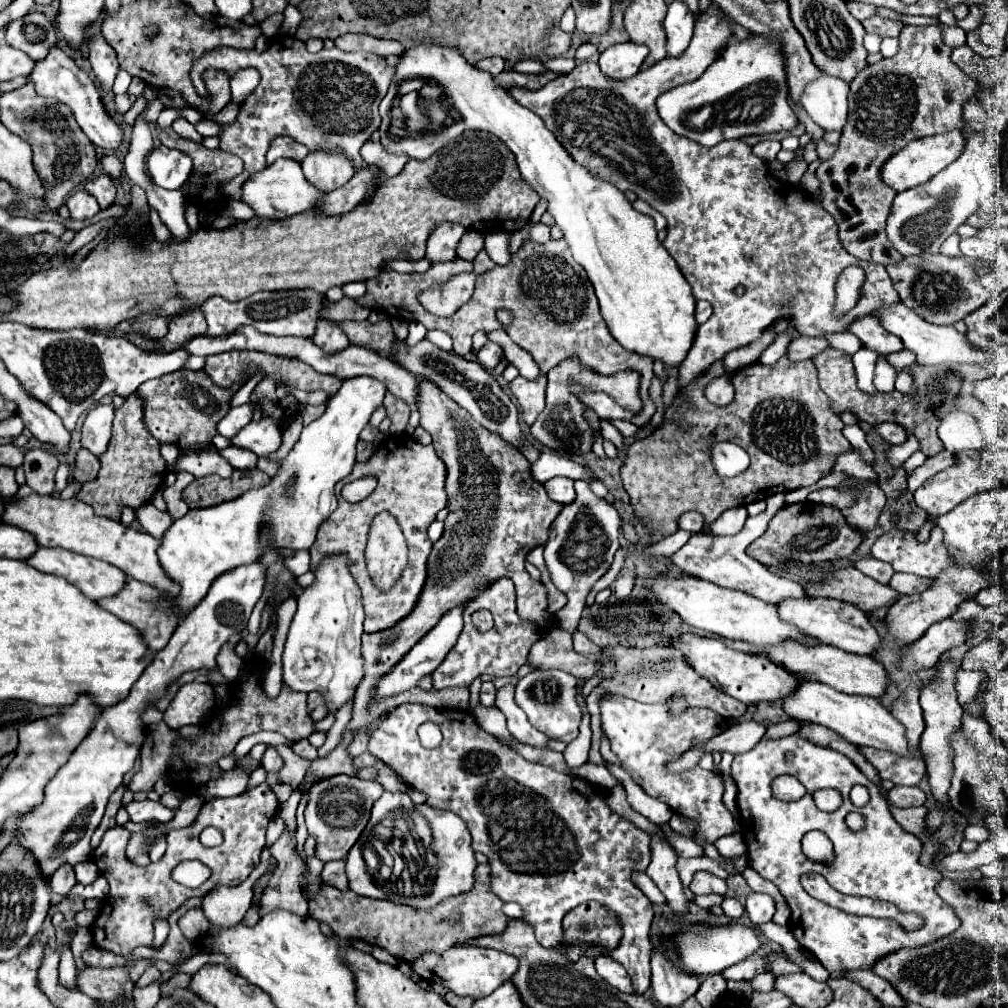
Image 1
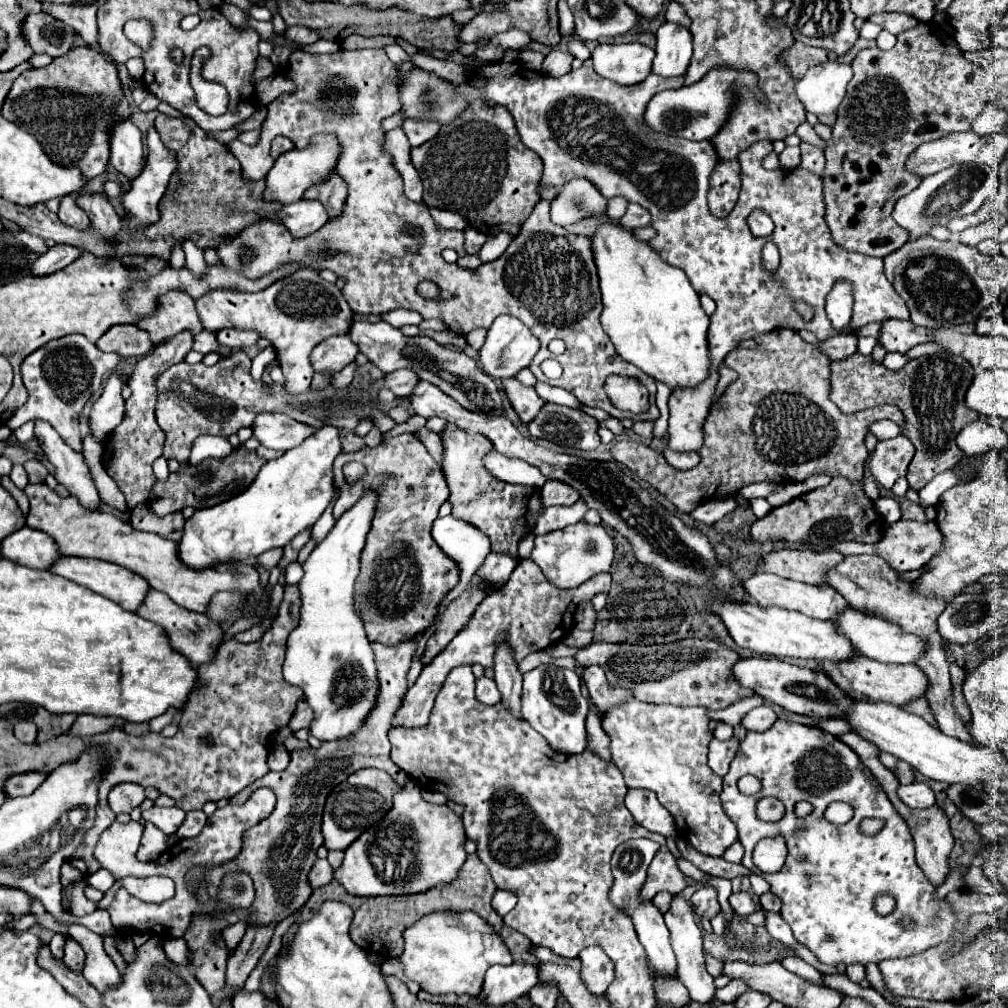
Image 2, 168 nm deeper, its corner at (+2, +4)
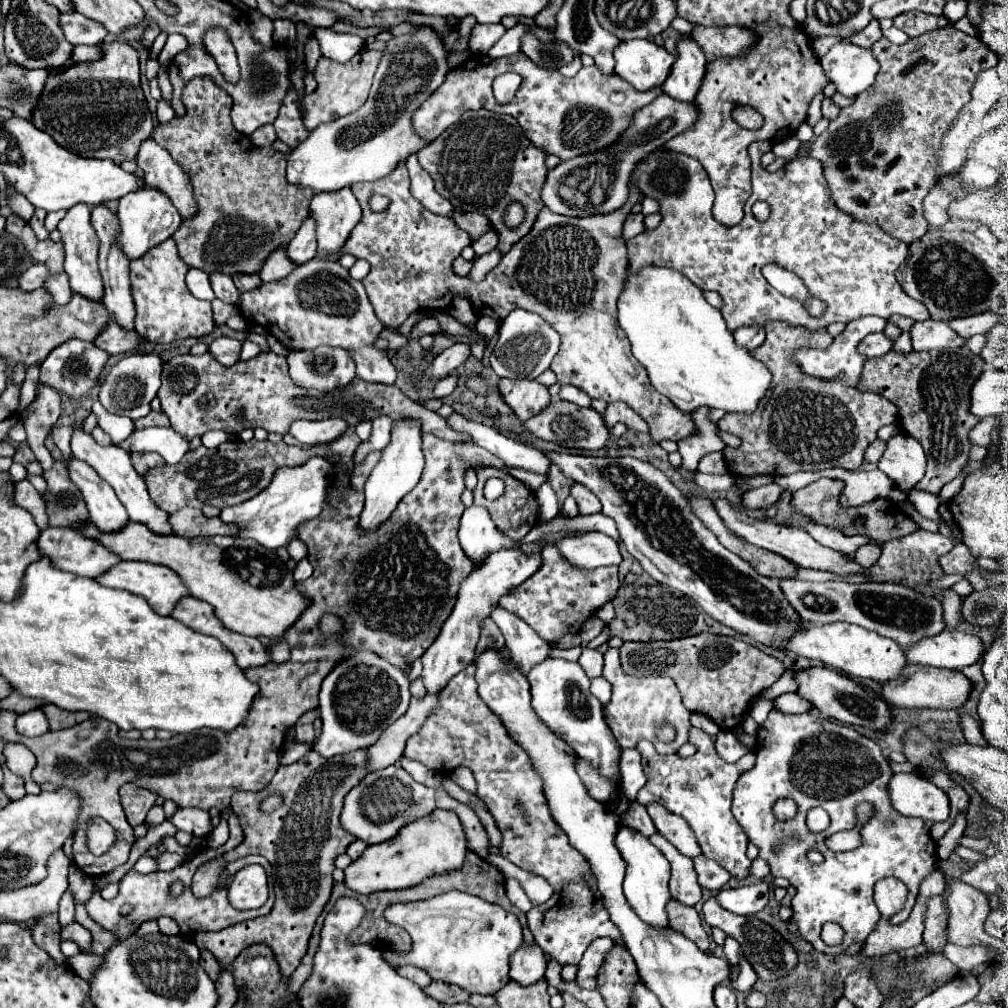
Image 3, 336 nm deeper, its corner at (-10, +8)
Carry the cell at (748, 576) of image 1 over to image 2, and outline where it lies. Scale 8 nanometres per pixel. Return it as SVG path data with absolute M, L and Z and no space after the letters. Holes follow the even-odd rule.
M755 573L749 579L745 579L741 583L741 587L745 589L747 595L751 595L759 605L781 605L785 609L793 609L799 611L803 615L815 617L815 619L833 619L841 609L845 609L849 603L843 599L843 595L839 595L837 591L833 591L833 587L813 587L813 585L805 585L799 581L791 581L791 579L783 579L777 577L773 573Z

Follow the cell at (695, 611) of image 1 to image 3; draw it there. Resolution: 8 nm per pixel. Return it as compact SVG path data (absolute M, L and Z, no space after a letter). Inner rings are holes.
M809 623L801 633L797 633L793 639L789 639L785 643L785 647L787 647L787 651L793 651L797 655L803 655L809 659L819 659L827 667L845 671L851 677L871 679L877 683L887 683L887 681L897 679L907 665L903 649L895 641L881 637L873 631L867 631L863 627L849 625L849 623L831 623L831 625L823 625L823 627Z

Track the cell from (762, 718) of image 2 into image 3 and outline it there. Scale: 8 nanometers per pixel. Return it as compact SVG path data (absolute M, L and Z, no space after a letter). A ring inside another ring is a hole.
M785 693L775 699L775 709L781 713L809 713L813 705L809 705L809 701L803 701L803 697L797 693Z

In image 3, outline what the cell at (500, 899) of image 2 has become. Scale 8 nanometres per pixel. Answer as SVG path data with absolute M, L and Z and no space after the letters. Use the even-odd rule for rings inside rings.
M507 879L505 889L507 889L507 897L509 897L509 901L511 901L515 907L519 907L523 913L527 913L527 911L533 907L531 901L529 901L529 897L525 895L525 891L523 891L523 887L519 885L517 879Z

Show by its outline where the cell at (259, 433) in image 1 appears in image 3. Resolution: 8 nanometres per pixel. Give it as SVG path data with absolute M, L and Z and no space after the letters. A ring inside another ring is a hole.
M331 417L325 421L295 421L291 425L291 435L307 445L331 443L347 431L347 423L341 417Z

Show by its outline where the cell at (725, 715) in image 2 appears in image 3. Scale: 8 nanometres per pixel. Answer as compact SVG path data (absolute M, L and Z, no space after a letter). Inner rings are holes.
M785 671L783 677L767 693L759 695L755 701L759 701L759 699L775 699L775 697L779 697L783 693L797 693L797 683L793 681L793 673L795 671Z

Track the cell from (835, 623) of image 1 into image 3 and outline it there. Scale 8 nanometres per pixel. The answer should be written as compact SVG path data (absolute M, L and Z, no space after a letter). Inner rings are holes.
M943 631L935 637L925 637L905 651L909 663L963 669L977 663L985 653L985 645L979 637L961 631Z

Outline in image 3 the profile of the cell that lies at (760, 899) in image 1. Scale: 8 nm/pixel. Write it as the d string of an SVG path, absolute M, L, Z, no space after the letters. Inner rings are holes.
M765 883L759 885L743 885L737 889L725 887L717 893L717 901L719 905L723 905L723 909L735 913L735 915L751 915L761 911L769 899L769 887Z

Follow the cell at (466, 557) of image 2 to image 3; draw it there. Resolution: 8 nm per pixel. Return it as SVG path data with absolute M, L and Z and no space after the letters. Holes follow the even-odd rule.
M471 505L465 509L459 527L459 541L467 557L473 561L481 561L483 555L495 553L497 549L519 547L517 541L509 539L495 527L489 513L479 505Z

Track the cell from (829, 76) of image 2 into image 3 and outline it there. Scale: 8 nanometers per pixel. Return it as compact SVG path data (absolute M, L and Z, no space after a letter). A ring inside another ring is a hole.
M849 41L833 45L819 63L825 75L837 85L837 91L847 97L863 93L875 81L879 71L879 63L873 57L873 51Z

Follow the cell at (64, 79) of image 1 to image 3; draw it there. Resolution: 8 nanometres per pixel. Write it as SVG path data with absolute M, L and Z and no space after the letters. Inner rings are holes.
M147 139L141 145L137 155L139 169L145 173L145 183L169 197L169 201L177 207L181 219L191 219L197 215L197 203L191 187L191 179L181 165L173 161L173 157L159 147L153 139Z

